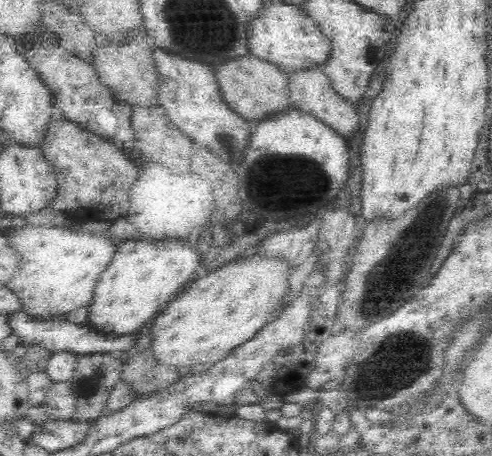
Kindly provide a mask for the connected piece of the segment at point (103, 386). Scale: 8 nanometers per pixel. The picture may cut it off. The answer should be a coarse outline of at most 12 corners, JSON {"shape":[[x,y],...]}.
{"shape":[[85,354],[70,383],[76,421],[99,419],[124,356]]}

